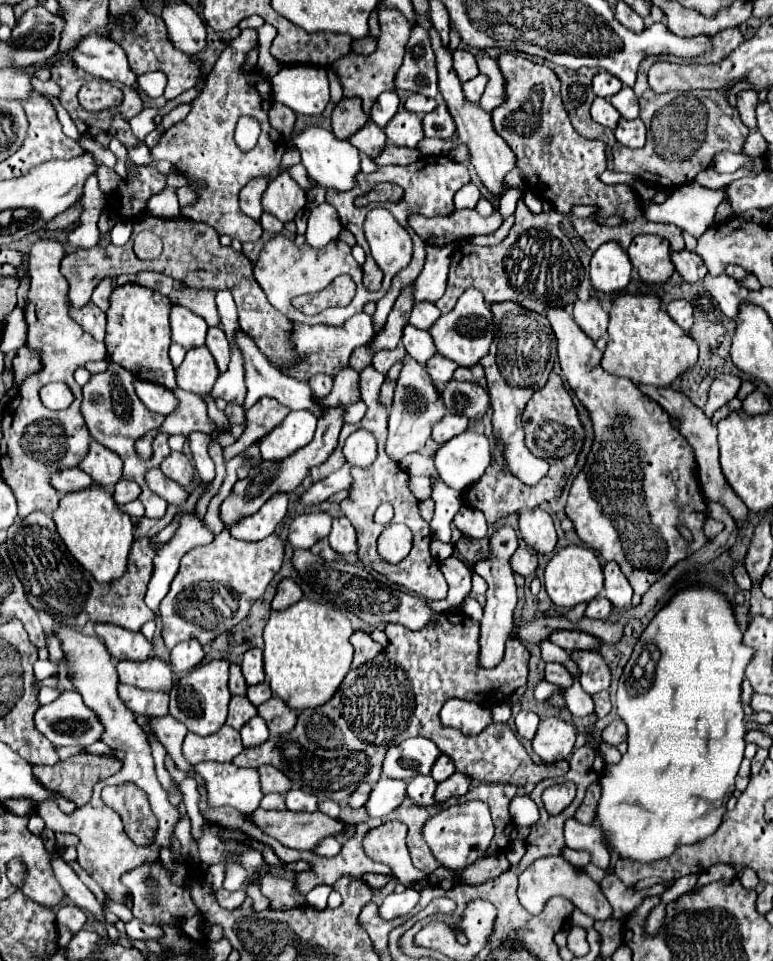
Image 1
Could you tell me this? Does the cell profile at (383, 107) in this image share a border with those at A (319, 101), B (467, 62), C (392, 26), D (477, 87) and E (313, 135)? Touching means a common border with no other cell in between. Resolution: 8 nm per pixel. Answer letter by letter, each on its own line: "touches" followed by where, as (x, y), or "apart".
A: apart
B: apart
C: touches (378, 96)
D: apart
E: apart

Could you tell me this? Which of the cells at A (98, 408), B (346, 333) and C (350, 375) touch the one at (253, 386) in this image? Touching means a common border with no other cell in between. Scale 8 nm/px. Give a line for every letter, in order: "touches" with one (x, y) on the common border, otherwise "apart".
A: apart
B: touches (293, 376)
C: touches (320, 403)

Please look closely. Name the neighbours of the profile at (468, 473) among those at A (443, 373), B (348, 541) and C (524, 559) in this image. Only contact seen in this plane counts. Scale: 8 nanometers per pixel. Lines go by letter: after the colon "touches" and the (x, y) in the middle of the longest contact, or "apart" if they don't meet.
A: apart
B: apart
C: apart

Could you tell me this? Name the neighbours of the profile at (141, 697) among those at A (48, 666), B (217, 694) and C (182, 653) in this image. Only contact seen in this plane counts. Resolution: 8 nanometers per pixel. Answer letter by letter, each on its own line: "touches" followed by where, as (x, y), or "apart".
A: apart
B: touches (168, 703)
C: apart

